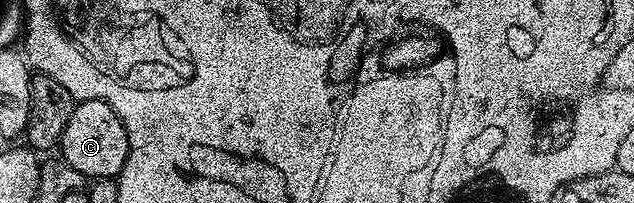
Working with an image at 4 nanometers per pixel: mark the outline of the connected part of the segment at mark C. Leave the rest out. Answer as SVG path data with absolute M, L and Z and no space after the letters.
M79 100L72 110L72 118L68 118L68 126L64 126L64 134L60 141L60 156L72 170L80 170L87 178L117 178L122 172L124 162L128 158L128 134L112 106L103 100Z

